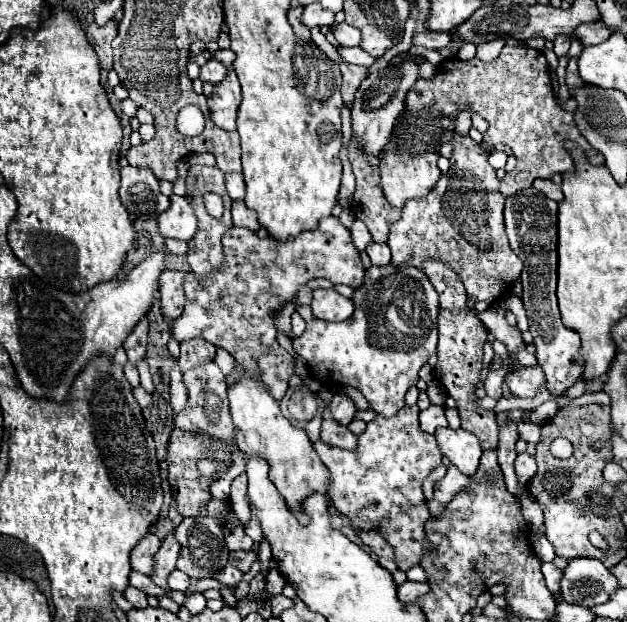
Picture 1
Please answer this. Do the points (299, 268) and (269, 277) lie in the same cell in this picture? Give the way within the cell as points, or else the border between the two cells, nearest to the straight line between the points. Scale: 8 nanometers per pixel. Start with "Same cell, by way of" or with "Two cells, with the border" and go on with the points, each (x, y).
Same cell, by way of (286, 282)

